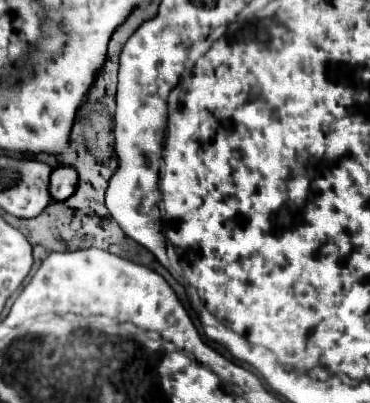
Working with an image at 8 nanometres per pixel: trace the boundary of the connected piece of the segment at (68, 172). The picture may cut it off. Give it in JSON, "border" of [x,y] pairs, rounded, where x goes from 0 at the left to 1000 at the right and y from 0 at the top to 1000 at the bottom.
{"border":[[[154,414],[138,429],[138,449],[132,449],[132,484],[143,499],[176,499],[197,484],[208,464],[208,429],[197,424],[197,414]]]}

